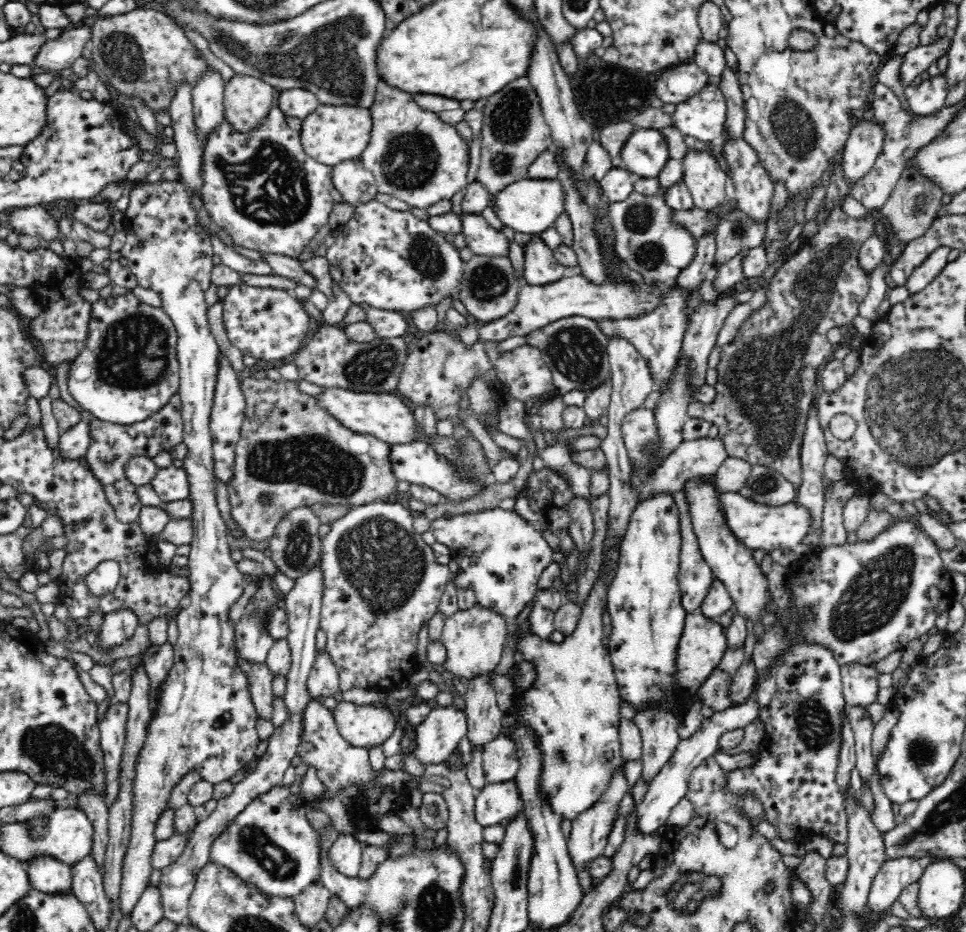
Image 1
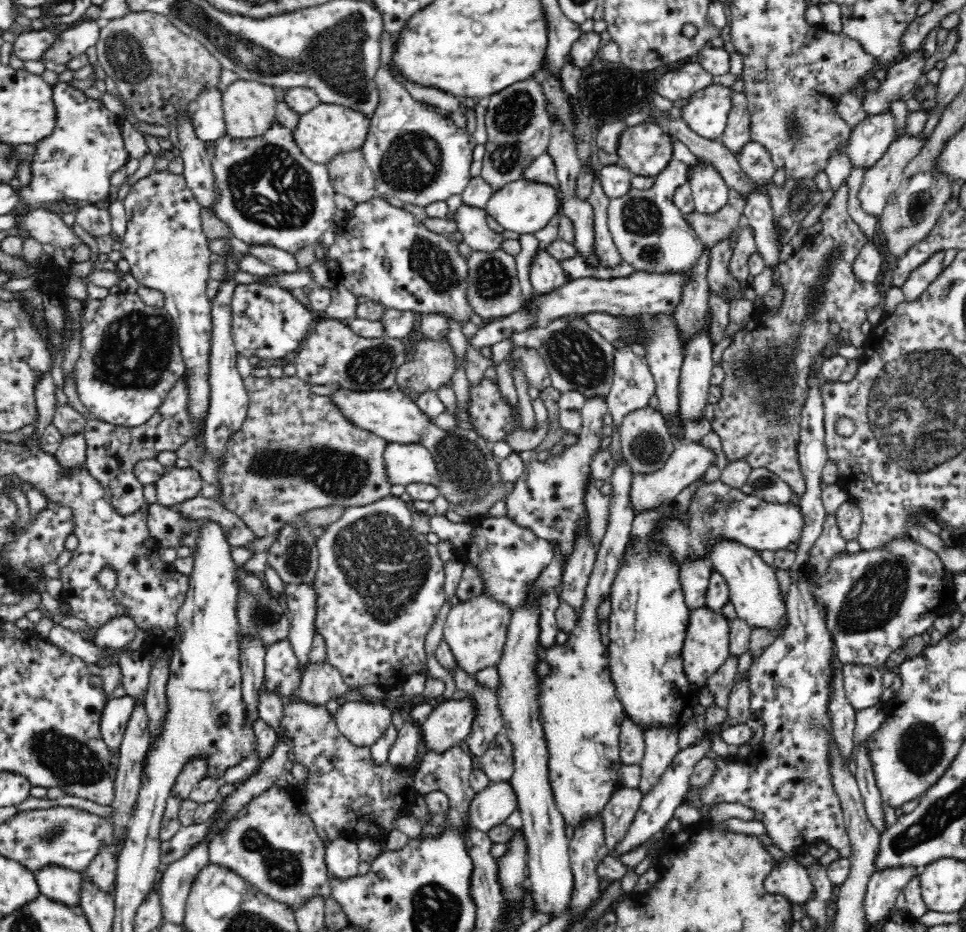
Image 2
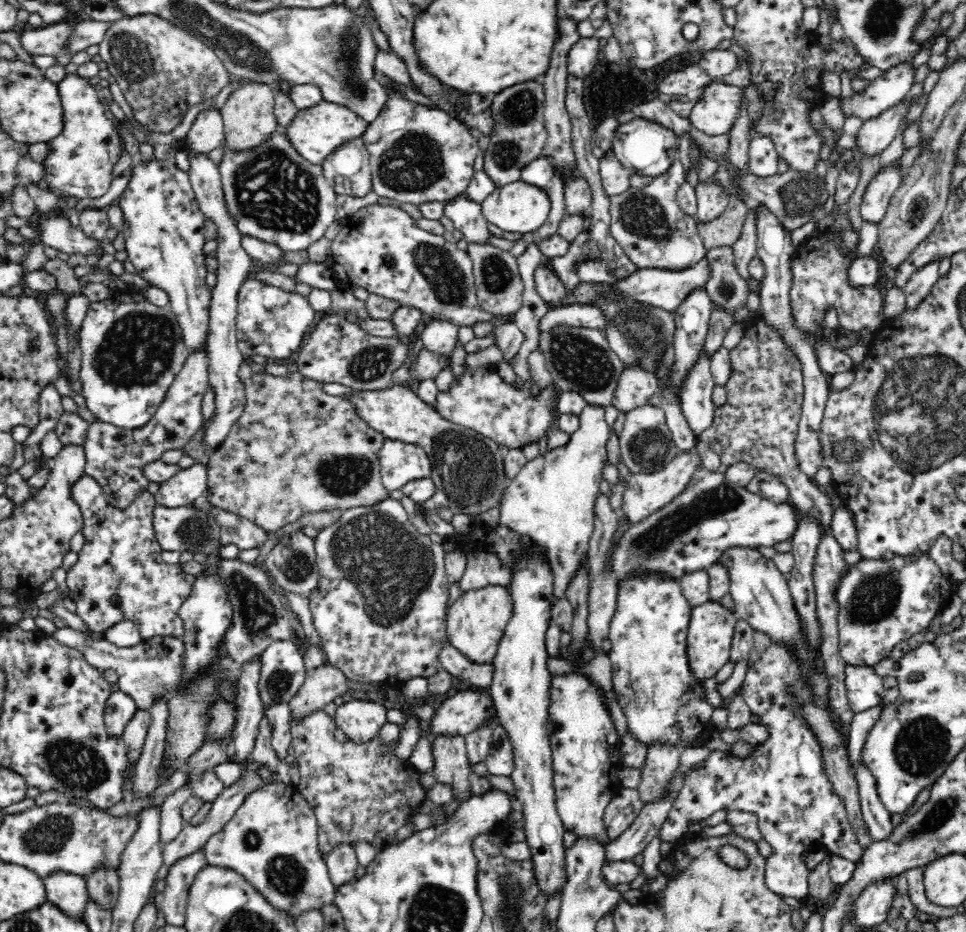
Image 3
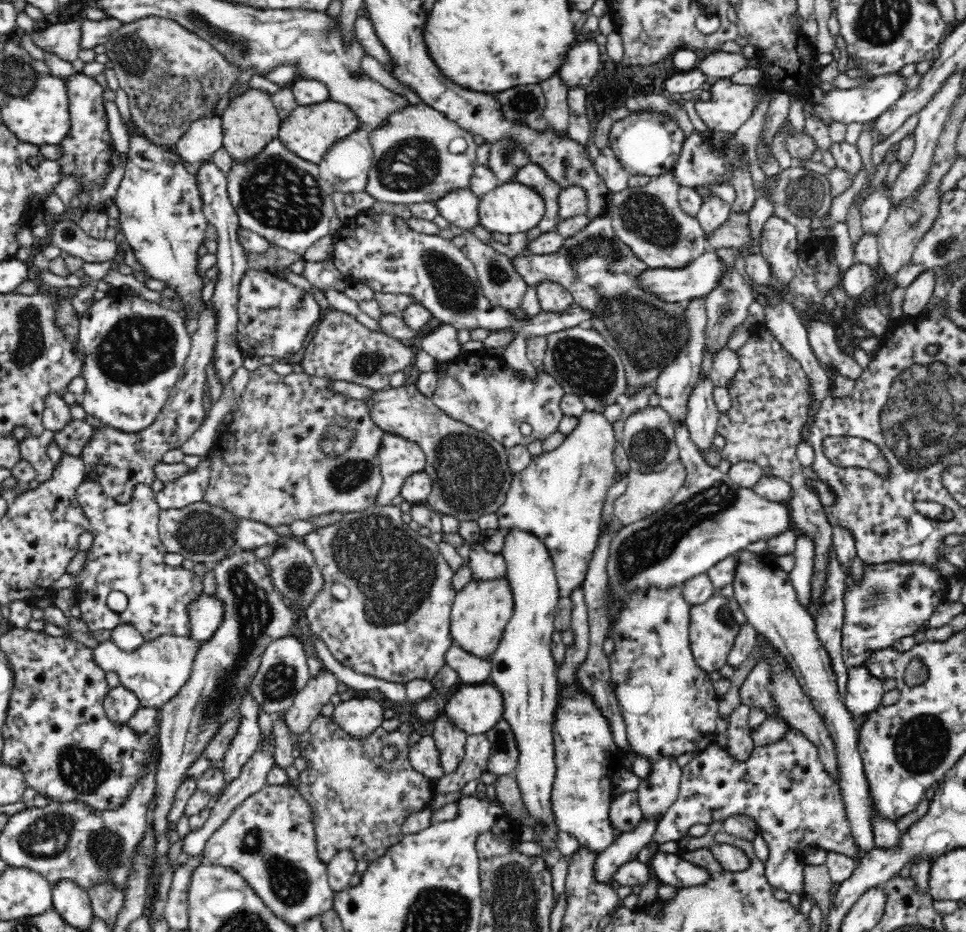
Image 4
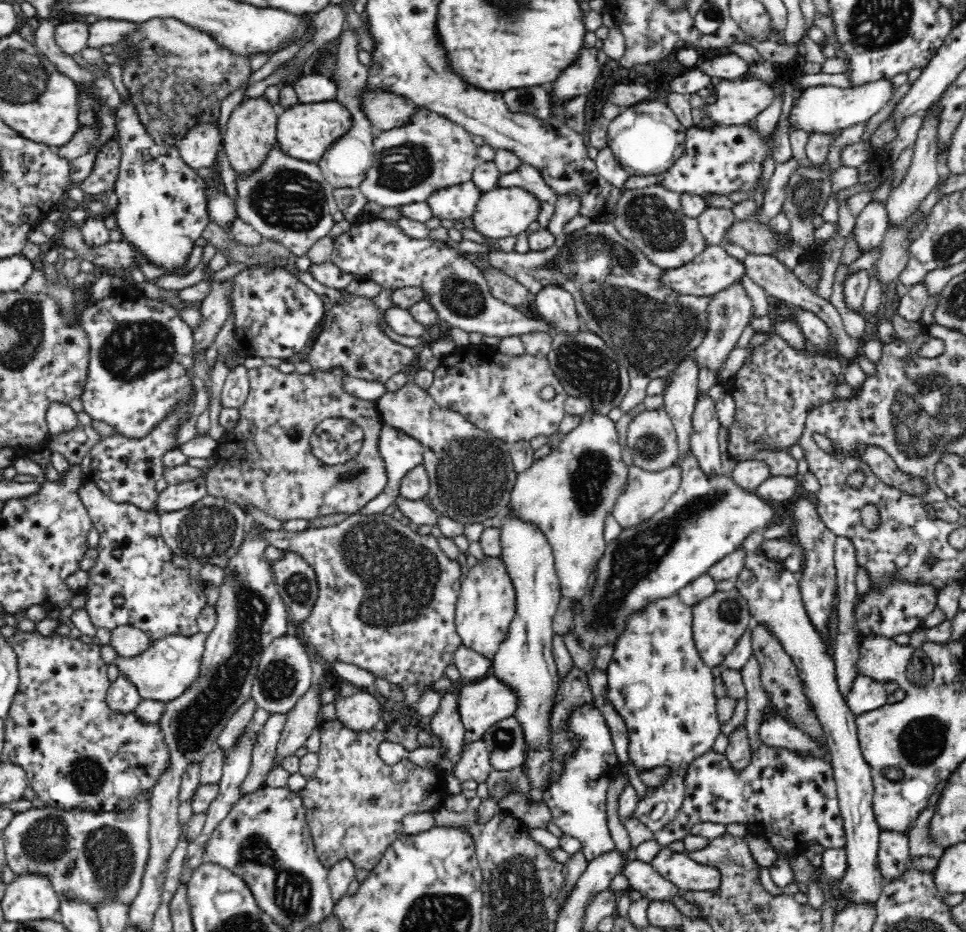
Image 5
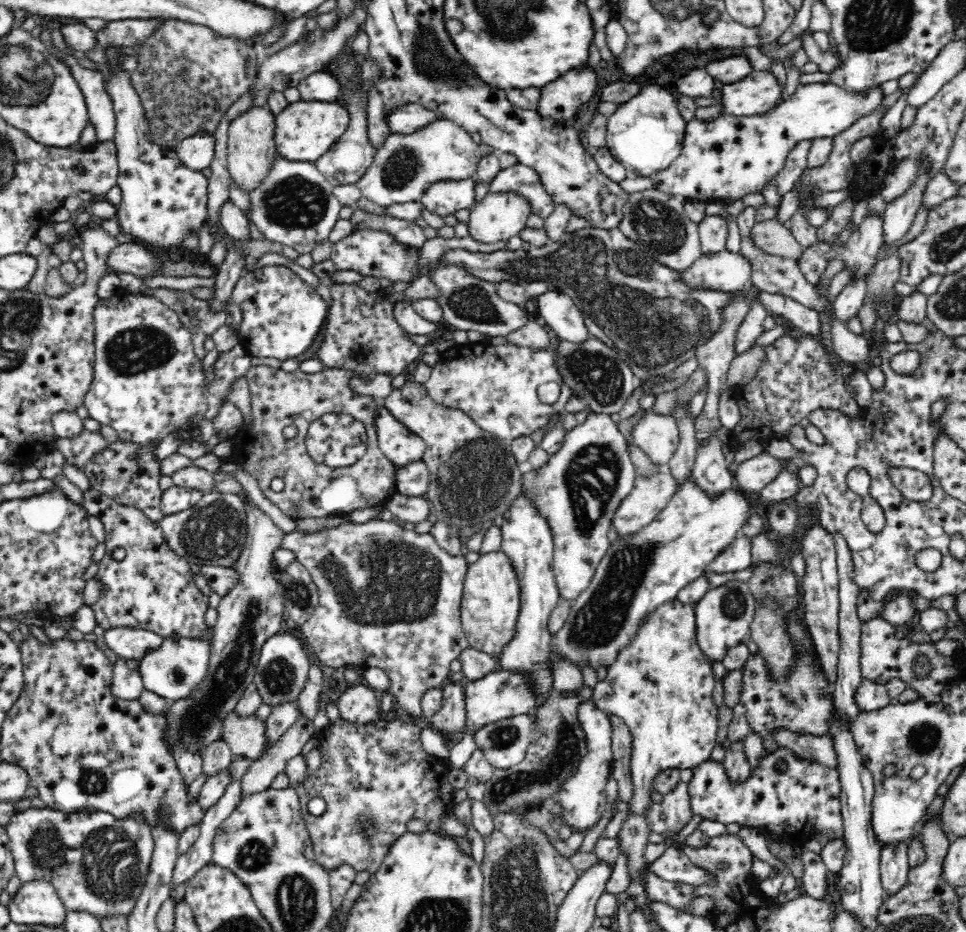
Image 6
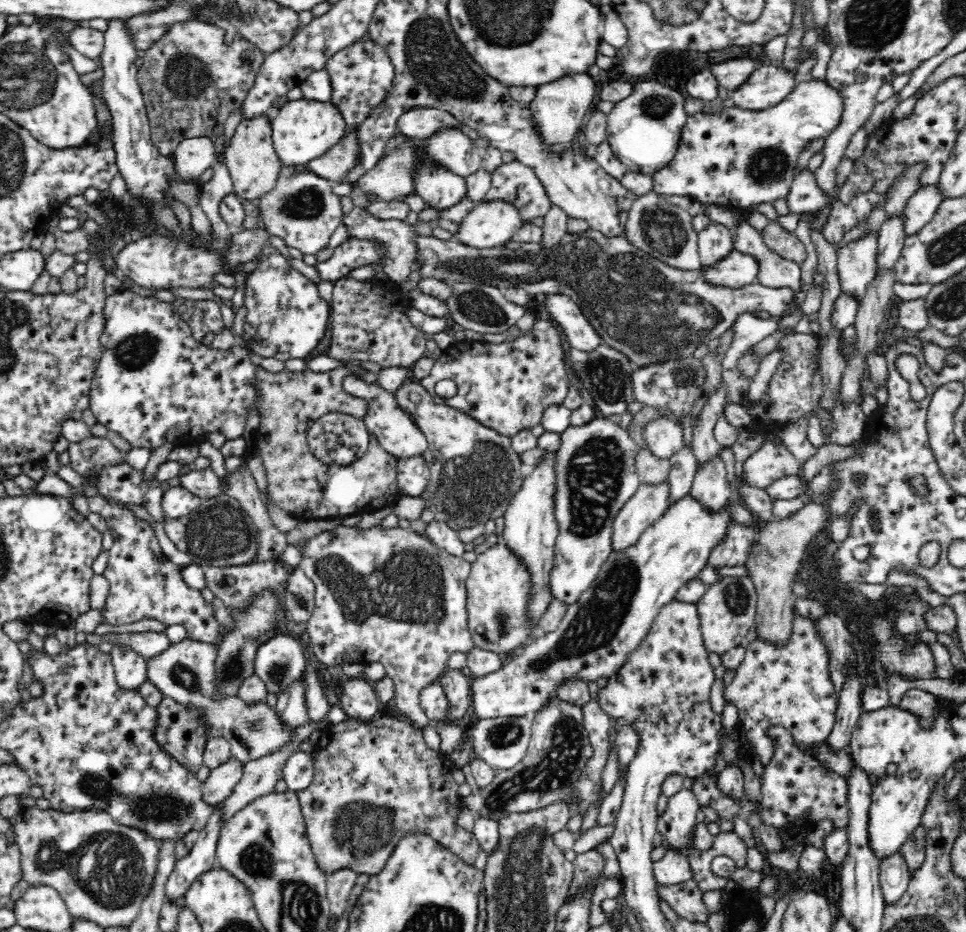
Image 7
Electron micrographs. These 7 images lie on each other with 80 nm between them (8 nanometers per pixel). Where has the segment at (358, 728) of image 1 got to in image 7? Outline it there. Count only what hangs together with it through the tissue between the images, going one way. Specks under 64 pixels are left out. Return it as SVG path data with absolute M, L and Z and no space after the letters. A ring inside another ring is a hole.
M363 676L349 679L344 683L340 708L344 713L359 721L369 721L374 714L379 714L380 701L377 698L373 684Z

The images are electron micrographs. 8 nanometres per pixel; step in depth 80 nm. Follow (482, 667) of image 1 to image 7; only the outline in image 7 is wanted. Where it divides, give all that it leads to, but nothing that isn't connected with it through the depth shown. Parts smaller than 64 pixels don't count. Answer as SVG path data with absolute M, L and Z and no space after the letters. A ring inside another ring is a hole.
M504 543L496 544L494 548L478 555L478 560L471 564L470 574L465 583L466 627L470 631L474 646L494 653L511 652L516 648L521 648L522 644L530 638L530 627L528 627L528 621L524 619L526 602L528 602L528 594L530 594L530 573L521 560Z

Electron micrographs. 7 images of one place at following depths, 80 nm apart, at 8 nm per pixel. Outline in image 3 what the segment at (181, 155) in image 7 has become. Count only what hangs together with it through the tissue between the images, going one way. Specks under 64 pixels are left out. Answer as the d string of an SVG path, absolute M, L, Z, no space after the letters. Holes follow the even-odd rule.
M210 98L210 108L209 109L202 109L195 118L195 121L193 122L190 131L185 136L185 138L181 141L181 150L185 150L185 148L191 148L193 152L203 152L204 154L207 154L210 152L210 150L214 150L214 148L222 147L222 144L224 144L225 140L225 128L223 123L223 116L221 115L221 109L216 108L214 106L211 106L211 100L213 98Z

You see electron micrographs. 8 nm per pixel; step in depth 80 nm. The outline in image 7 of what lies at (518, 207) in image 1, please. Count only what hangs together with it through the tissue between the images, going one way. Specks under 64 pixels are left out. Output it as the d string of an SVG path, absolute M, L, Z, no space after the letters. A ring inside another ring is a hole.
M482 200L476 202L474 210L459 224L460 231L453 238L478 249L500 247L509 242L524 223L512 202Z

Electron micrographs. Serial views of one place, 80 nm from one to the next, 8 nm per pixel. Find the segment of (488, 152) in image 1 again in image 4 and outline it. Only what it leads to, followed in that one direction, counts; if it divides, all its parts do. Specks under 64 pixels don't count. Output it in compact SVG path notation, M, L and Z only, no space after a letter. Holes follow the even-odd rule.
M539 84L513 86L496 93L504 118L543 133L548 129L544 119L544 91ZM506 136L502 140L491 143L486 165L492 174L504 184L513 180L520 168L530 164L531 158L523 151L523 146Z

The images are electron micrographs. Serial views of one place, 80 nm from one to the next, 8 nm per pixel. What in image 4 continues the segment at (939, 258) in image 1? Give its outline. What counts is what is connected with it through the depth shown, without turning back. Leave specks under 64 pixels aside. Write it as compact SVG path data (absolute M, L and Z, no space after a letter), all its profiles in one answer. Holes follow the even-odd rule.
M933 268L922 271L906 286L905 299L903 302L902 316L918 316L925 311L936 284L936 271Z

